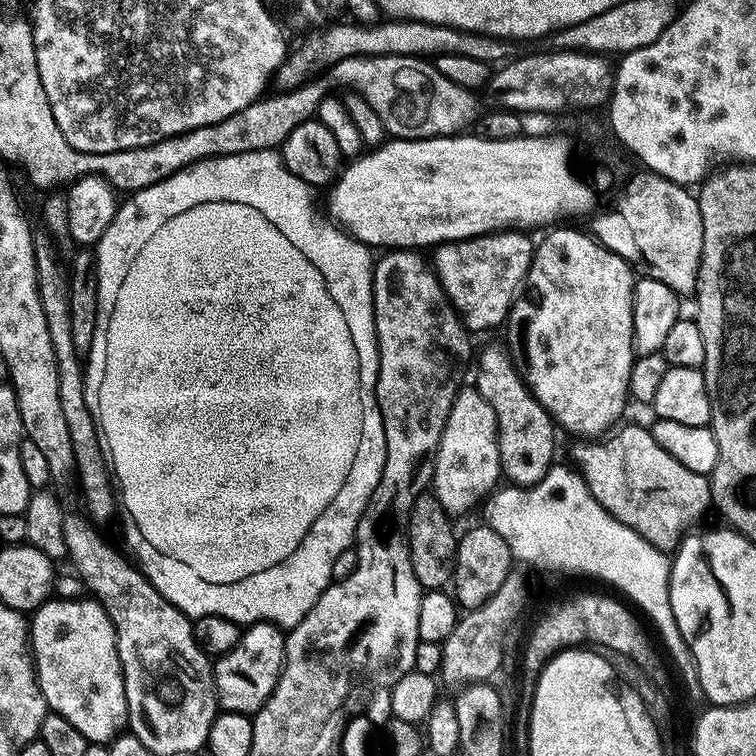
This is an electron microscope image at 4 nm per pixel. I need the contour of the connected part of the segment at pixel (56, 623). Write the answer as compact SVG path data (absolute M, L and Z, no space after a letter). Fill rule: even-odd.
M94 598L45 600L30 616L30 651L36 665L36 682L51 711L66 718L70 726L75 726L93 744L107 745L125 731L128 723L128 707L124 675L118 658L116 631L106 610L97 600Z

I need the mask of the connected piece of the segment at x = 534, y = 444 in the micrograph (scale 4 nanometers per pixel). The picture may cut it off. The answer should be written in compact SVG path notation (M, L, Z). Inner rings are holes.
M488 342L478 352L478 358L484 361L484 368L478 364L474 368L474 387L490 402L494 410L496 429L498 430L498 454L500 470L505 481L513 485L534 485L551 469L556 456L557 425L552 416L536 400L536 395L528 387L521 369L512 361L513 353L505 348L496 352L499 343Z

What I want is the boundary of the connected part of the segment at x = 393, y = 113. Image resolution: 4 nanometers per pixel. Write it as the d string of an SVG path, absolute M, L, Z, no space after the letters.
M351 56L342 58L342 62L334 66L334 72L337 78L346 84L344 86L347 89L366 98L366 102L370 102L374 114L382 118L385 133L397 140L425 140L435 136L455 136L471 129L468 127L471 124L473 127L477 123L482 112L482 107L480 108L475 94L472 93L475 91L471 87L463 88L450 82L446 74L437 70L435 63L418 56Z

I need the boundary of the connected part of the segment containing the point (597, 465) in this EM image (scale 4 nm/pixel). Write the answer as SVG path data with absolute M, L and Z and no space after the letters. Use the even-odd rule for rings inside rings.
M628 424L625 428L619 428L603 438L577 439L575 441L577 444L572 448L571 463L578 469L594 498L618 522L636 531L659 551L667 554L675 553L680 541L693 527L691 524L712 504L712 485L709 477L698 474L694 470L686 470L686 466L682 466L678 458L666 454L666 450L658 446L658 442L647 427L639 428L636 424Z

